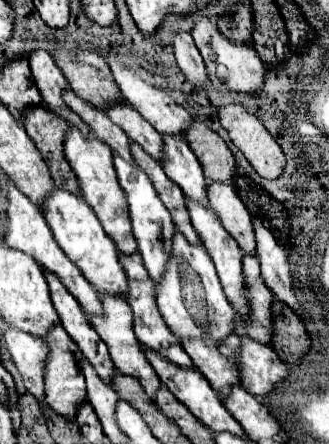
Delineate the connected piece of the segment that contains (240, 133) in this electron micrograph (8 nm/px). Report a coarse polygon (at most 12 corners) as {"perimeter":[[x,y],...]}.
{"perimeter":[[243,105],[219,109],[233,145],[261,177],[281,177],[285,155]]}

